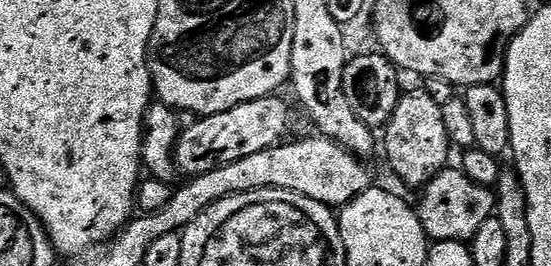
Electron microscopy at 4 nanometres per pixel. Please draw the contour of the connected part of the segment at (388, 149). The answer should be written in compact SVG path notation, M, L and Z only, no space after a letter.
M405 90L401 94L390 121L383 128L382 151L388 154L388 163L393 173L406 186L415 189L423 189L439 171L449 166L450 144L446 124L442 121L442 109L434 101L431 90Z

